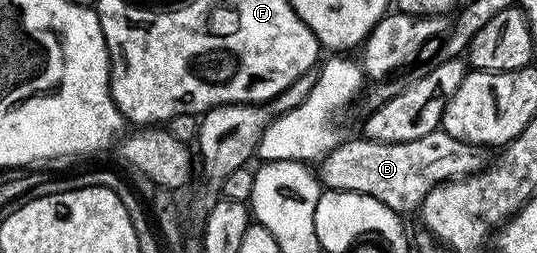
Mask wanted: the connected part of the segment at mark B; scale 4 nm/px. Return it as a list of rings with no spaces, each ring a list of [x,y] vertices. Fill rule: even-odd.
[[[439,128],[428,136],[420,136],[420,140],[407,142],[377,142],[365,136],[344,140],[327,158],[321,159],[320,181],[327,190],[351,190],[372,196],[396,213],[406,216],[409,210],[417,211],[430,192],[442,182],[450,182],[453,178],[465,178],[467,174],[478,174],[485,170],[492,161],[491,151],[485,146],[476,146],[473,142],[446,133]]]

